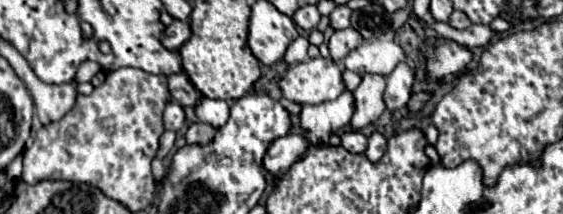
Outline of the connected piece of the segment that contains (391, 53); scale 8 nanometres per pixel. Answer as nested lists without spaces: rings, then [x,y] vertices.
[[[388,30],[379,38],[366,40],[345,57],[345,69],[355,73],[389,75],[399,61],[405,59],[403,49],[395,43],[394,31]]]

